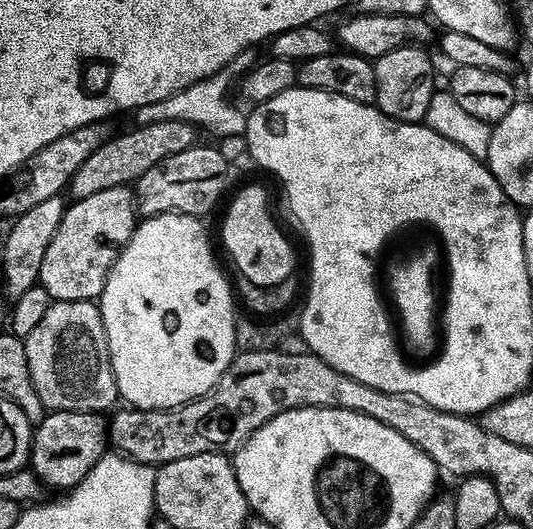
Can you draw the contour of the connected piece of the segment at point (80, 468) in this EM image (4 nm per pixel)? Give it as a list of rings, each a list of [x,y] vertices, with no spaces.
[[[48,411],[35,426],[32,434],[32,456],[30,468],[36,474],[40,484],[49,490],[67,491],[74,488],[79,481],[98,463],[98,459],[106,452],[106,421],[99,413],[83,413],[82,411]]]

